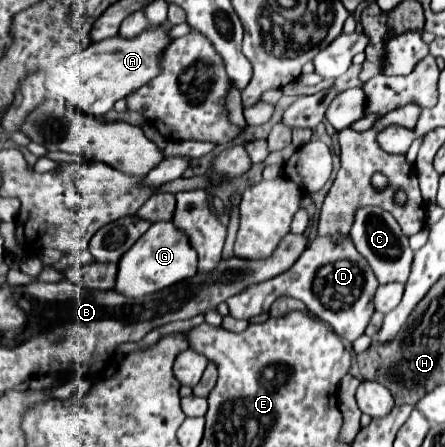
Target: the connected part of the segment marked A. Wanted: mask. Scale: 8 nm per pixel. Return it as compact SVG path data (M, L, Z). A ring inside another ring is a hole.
M167 26L145 30L141 36L133 40L115 36L101 42L93 42L89 48L79 50L77 54L65 58L55 66L55 70L45 80L47 92L53 96L59 96L61 92L71 92L71 98L65 100L75 110L99 118L105 112L109 112L117 100L127 98L131 92L135 92L153 76L157 76L159 54L161 48L165 48L165 44L169 44Z

